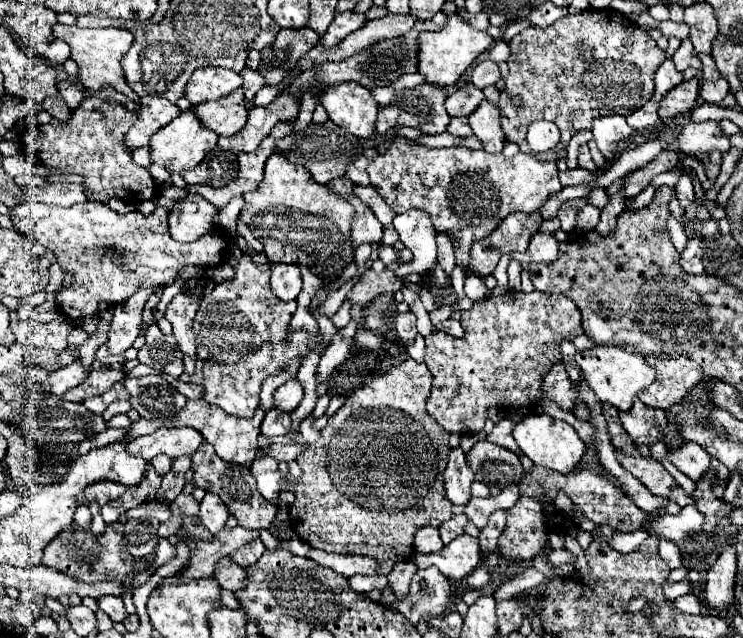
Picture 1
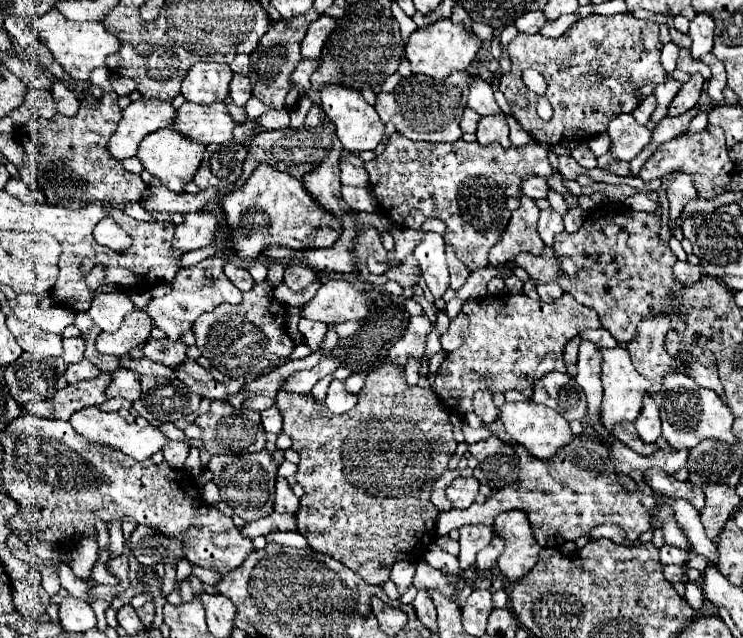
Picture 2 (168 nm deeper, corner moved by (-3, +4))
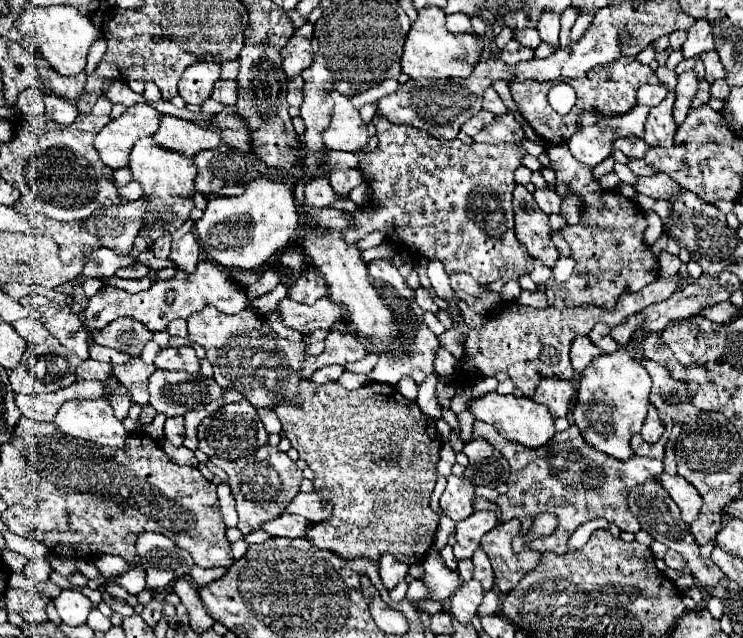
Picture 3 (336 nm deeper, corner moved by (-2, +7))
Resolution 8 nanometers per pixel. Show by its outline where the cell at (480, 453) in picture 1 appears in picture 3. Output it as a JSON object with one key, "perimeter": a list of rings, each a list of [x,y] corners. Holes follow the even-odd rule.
{"perimeter":[[[474,438],[466,442],[464,454],[470,460],[470,464],[466,466],[464,478],[472,480],[474,484],[498,488],[508,480],[510,464],[488,440]]]}

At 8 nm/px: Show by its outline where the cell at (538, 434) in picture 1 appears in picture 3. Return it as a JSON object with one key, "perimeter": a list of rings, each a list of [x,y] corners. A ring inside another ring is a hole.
{"perimeter":[[[490,392],[486,396],[470,400],[470,412],[474,414],[476,420],[492,424],[500,432],[502,438],[518,442],[526,448],[540,448],[556,434],[554,418],[548,412],[548,408],[544,408],[544,404],[536,404],[532,398],[526,398],[526,396],[518,398],[518,396],[512,396],[512,394],[500,396],[496,392]]]}

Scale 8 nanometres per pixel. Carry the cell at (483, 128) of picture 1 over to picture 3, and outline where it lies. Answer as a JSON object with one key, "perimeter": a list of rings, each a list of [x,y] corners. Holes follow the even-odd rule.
{"perimeter":[[[512,112],[496,116],[488,126],[484,126],[476,136],[474,142],[486,144],[500,144],[500,142],[520,142],[524,140],[524,132],[520,124],[514,120]]]}

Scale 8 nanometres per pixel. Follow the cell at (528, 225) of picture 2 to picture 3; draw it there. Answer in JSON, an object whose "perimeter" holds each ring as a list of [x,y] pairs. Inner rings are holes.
{"perimeter":[[[516,184],[512,204],[514,204],[516,238],[526,246],[532,258],[540,258],[542,264],[552,268],[560,254],[550,238],[548,216],[540,212],[540,208],[536,208],[534,196],[520,184]]]}

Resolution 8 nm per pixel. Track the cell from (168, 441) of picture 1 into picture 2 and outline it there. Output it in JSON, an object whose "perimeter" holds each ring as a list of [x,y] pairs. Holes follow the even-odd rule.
{"perimeter":[[[85,407],[85,409],[77,411],[77,413],[73,413],[71,419],[69,419],[69,423],[85,439],[89,439],[93,443],[99,443],[99,445],[107,445],[109,449],[121,451],[121,453],[137,459],[137,461],[149,459],[155,451],[163,449],[165,443],[169,441],[163,433],[159,433],[151,425],[147,425],[147,427],[139,427],[135,423],[129,425],[129,423],[125,423],[125,419],[119,413],[105,413],[105,411],[97,409],[97,407]]]}

